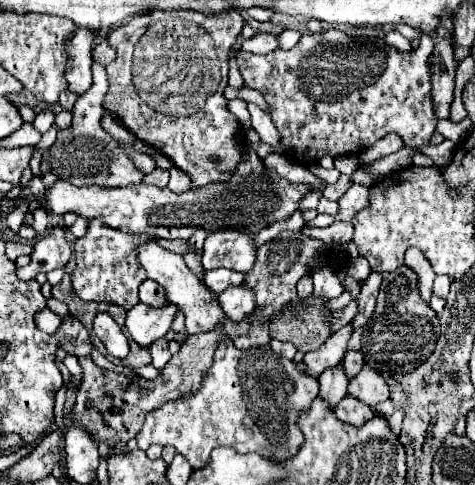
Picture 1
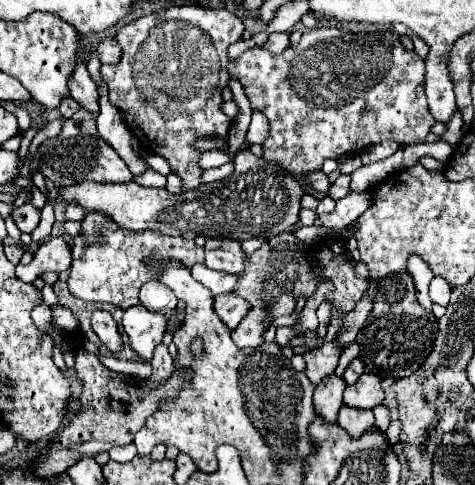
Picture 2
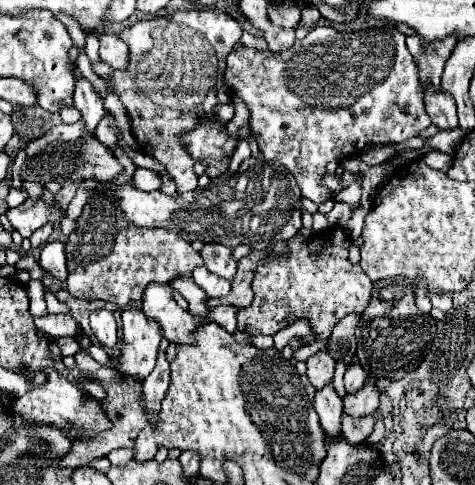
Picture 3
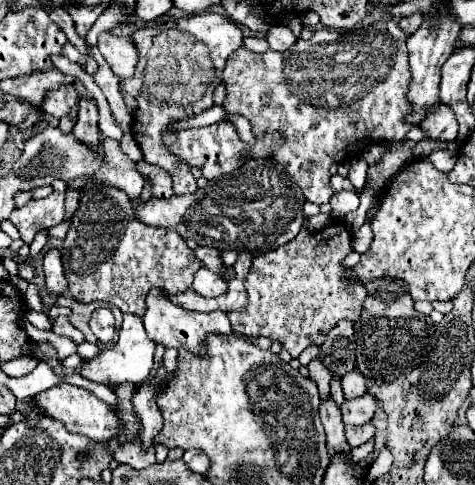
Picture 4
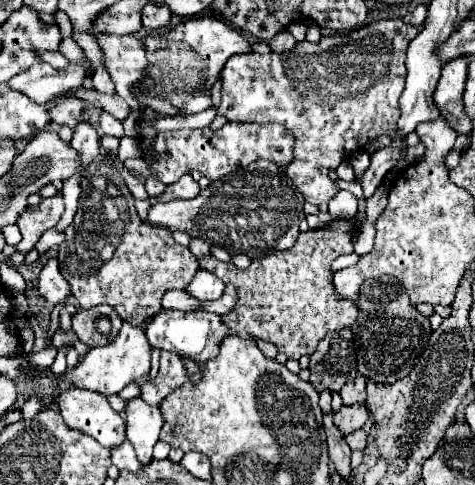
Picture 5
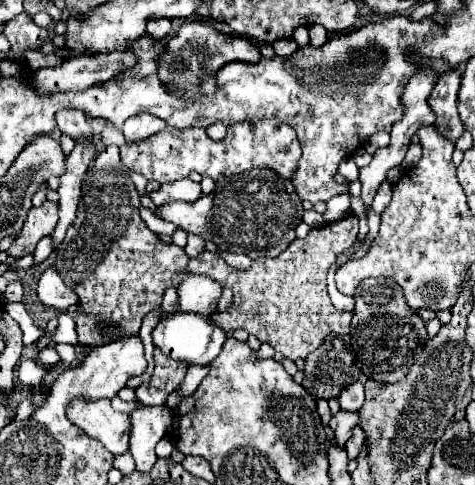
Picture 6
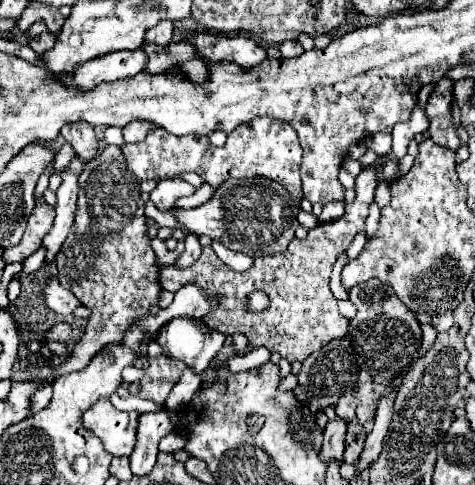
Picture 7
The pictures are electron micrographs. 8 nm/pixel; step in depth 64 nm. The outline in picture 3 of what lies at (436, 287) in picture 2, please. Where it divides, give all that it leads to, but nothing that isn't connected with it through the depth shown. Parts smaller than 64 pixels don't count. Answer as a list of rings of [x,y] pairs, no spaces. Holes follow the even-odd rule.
[[[432,292],[430,300],[432,300],[434,308],[440,308],[444,312],[448,312],[452,306],[452,296],[448,296],[448,292]]]

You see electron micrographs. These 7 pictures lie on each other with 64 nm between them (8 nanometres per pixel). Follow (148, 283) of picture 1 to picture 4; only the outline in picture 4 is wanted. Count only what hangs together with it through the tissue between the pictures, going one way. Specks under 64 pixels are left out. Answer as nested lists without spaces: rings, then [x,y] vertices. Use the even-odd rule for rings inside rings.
[[[148,292],[148,300],[146,300],[146,312],[144,312],[144,326],[148,336],[158,342],[164,344],[166,348],[186,348],[190,352],[196,354],[204,354],[204,338],[206,334],[214,332],[214,334],[232,334],[232,324],[228,320],[228,312],[192,312],[192,310],[184,310],[180,306],[176,306],[166,292]]]

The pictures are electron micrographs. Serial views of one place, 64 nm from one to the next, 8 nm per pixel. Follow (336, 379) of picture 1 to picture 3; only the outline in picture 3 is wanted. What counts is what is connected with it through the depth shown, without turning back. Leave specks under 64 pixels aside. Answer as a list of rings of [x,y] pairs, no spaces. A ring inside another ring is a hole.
[[[332,382],[316,390],[314,410],[320,416],[320,424],[326,434],[340,434],[340,416],[342,416],[342,398],[334,390]]]

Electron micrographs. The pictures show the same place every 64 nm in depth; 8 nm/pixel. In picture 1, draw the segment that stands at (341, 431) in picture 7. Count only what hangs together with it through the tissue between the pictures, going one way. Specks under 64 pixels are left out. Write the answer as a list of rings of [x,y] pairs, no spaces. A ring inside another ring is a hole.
[[[364,366],[360,370],[360,374],[356,374],[350,380],[348,394],[360,398],[368,406],[376,406],[376,404],[390,398],[390,390],[388,390],[388,384],[382,378],[382,374],[376,372],[374,368],[368,368],[368,366]]]

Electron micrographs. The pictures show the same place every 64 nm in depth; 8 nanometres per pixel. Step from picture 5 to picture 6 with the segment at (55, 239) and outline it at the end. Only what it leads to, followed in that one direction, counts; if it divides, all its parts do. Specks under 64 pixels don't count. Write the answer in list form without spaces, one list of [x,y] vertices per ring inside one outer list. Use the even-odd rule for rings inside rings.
[[[44,236],[44,238],[38,242],[36,250],[34,250],[34,260],[36,260],[36,264],[42,262],[42,260],[46,260],[46,256],[50,256],[50,252],[52,252],[52,236]]]

